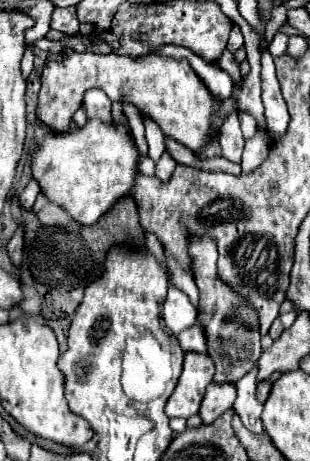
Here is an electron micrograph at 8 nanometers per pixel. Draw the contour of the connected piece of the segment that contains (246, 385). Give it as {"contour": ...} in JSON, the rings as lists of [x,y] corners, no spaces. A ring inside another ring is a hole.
{"contour":[[[258,363],[252,367],[252,371],[248,371],[238,383],[238,397],[234,403],[234,411],[242,417],[242,423],[252,431],[262,435],[262,421],[260,421],[260,413],[262,413],[262,403],[258,403],[256,399],[256,375],[258,375]]]}

